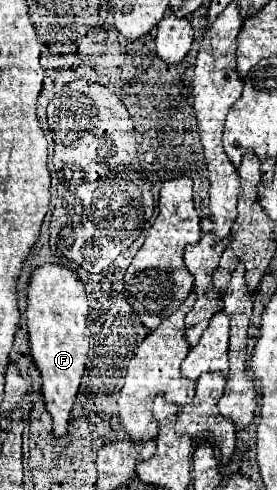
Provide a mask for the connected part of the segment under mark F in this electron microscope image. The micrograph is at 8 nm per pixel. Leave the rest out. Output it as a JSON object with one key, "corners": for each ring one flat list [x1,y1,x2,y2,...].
{"corners":[[43,265,33,271,29,289,29,307,27,307,27,327,31,341,31,357,43,379,43,397,45,409,53,419,53,435,59,439,67,433,69,413,73,409,81,377,89,359,89,299,85,285,79,281,77,273,59,267]]}

